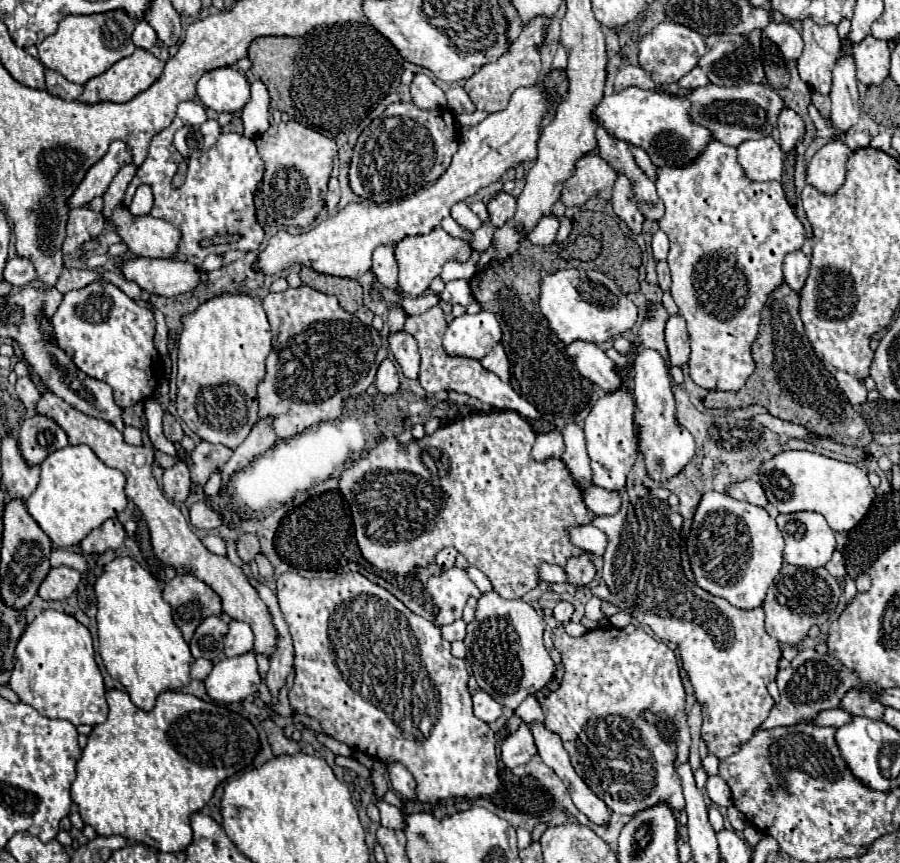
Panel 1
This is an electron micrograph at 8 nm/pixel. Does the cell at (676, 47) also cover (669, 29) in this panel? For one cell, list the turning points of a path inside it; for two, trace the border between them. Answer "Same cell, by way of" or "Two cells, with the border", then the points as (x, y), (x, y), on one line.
Same cell, by way of (669, 38)

